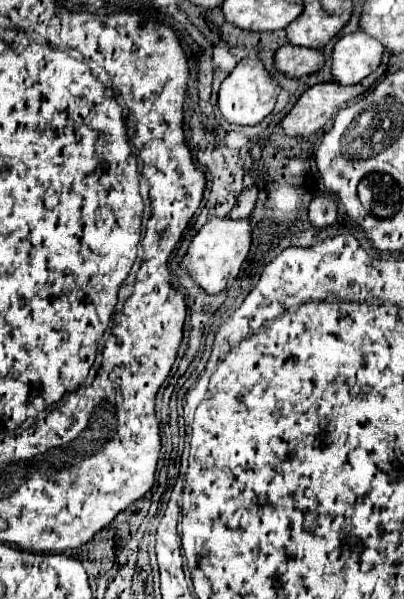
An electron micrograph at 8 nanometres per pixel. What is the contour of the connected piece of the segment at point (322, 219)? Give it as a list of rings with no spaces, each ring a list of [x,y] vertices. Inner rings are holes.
[[[316,196],[310,202],[308,216],[312,226],[316,228],[330,226],[330,224],[336,222],[338,216],[337,203],[330,196]]]

